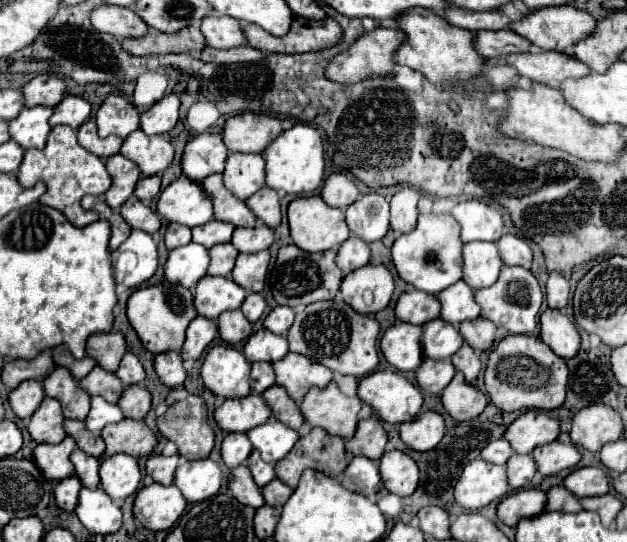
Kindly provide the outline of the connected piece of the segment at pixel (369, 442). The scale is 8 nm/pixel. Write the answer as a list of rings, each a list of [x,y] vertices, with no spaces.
[[[377,416],[359,420],[357,432],[351,440],[347,440],[347,452],[353,456],[365,456],[371,460],[379,460],[385,452],[387,432]]]

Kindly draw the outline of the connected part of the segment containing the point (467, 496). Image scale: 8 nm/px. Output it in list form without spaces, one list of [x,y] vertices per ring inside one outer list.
[[[483,458],[471,460],[455,484],[455,502],[467,510],[477,510],[507,494],[507,466],[497,466]]]

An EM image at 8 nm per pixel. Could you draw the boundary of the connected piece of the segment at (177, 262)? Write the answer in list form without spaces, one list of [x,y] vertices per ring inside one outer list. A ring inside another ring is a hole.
[[[189,242],[187,246],[175,248],[169,252],[165,264],[165,278],[169,282],[179,282],[187,288],[193,288],[209,268],[209,250],[201,244]]]

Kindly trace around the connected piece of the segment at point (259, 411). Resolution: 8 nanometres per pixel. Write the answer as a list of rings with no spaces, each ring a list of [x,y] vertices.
[[[259,394],[245,398],[227,398],[215,410],[215,422],[225,432],[247,432],[255,426],[265,424],[271,418],[271,408]]]

